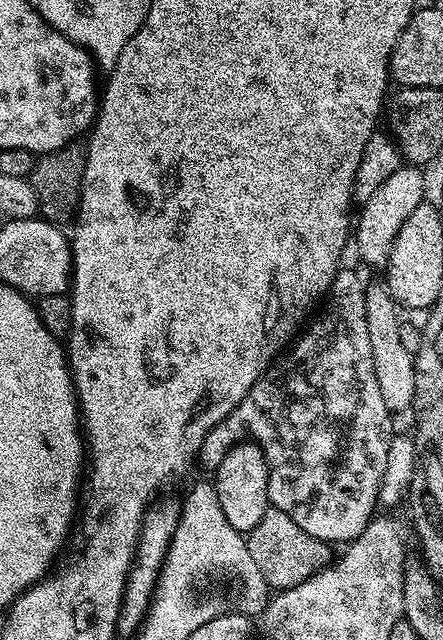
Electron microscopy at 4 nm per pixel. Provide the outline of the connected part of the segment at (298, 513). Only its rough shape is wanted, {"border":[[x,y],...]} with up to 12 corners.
{"border":[[339,267],[289,351],[207,434],[247,432],[271,505],[352,541],[396,432],[366,284]]}

